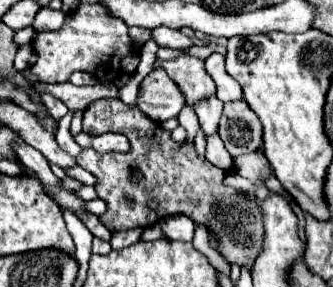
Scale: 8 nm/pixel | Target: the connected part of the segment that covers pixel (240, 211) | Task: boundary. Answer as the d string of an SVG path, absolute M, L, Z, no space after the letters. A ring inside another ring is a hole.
M119 99L93 101L83 113L83 131L87 135L121 133L121 135L125 135L129 139L129 145L131 145L131 149L127 153L107 153L107 155L101 155L95 149L85 147L81 151L81 155L77 157L77 165L87 169L97 179L97 183L95 183L97 197L107 203L107 211L103 215L99 215L99 219L109 231L115 233L115 231L127 231L127 229L135 229L135 227L145 229L147 225L151 225L149 217L147 217L147 209L155 211L159 217L187 215L191 221L207 227L209 235L213 235L217 239L217 243L219 243L217 251L225 257L227 263L247 267L249 271L253 271L253 263L255 263L257 255L261 253L263 239L265 239L263 211L255 201L251 201L251 199L247 199L243 195L237 195L237 191L233 187L223 185L225 171L211 165L203 155L197 155L193 143L187 143L187 141L177 143L177 141L173 141L171 133L165 131L161 127L161 123L145 117L145 113L141 113L137 107L125 105ZM135 171L141 173L141 181L133 181Z

